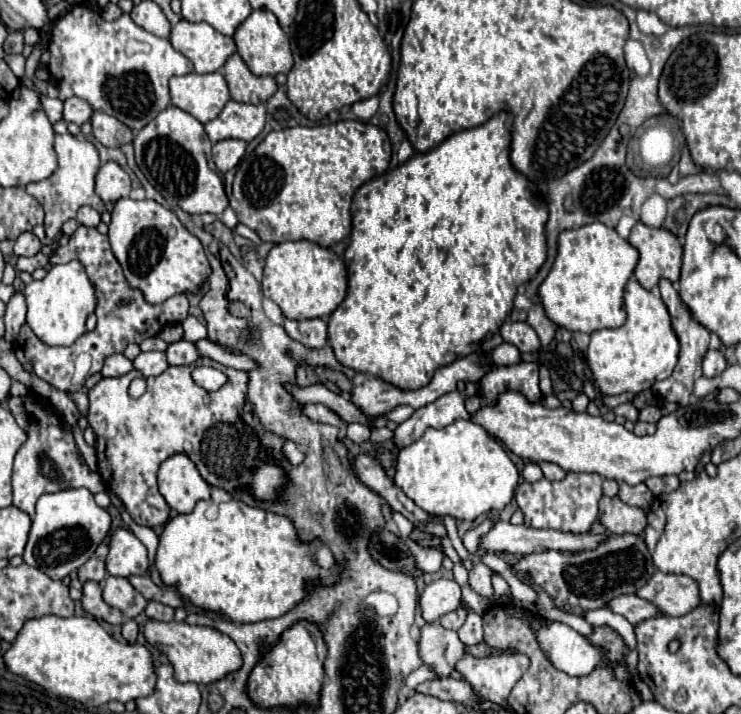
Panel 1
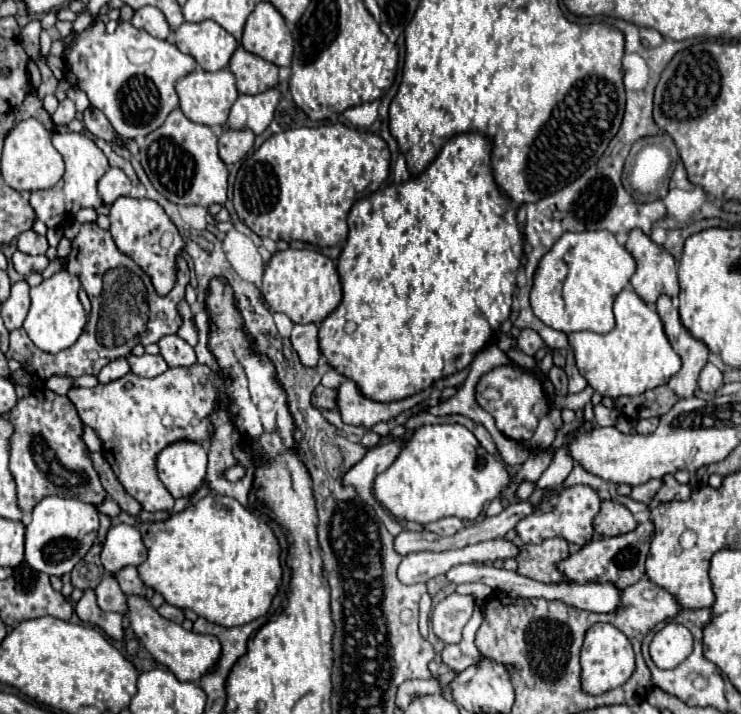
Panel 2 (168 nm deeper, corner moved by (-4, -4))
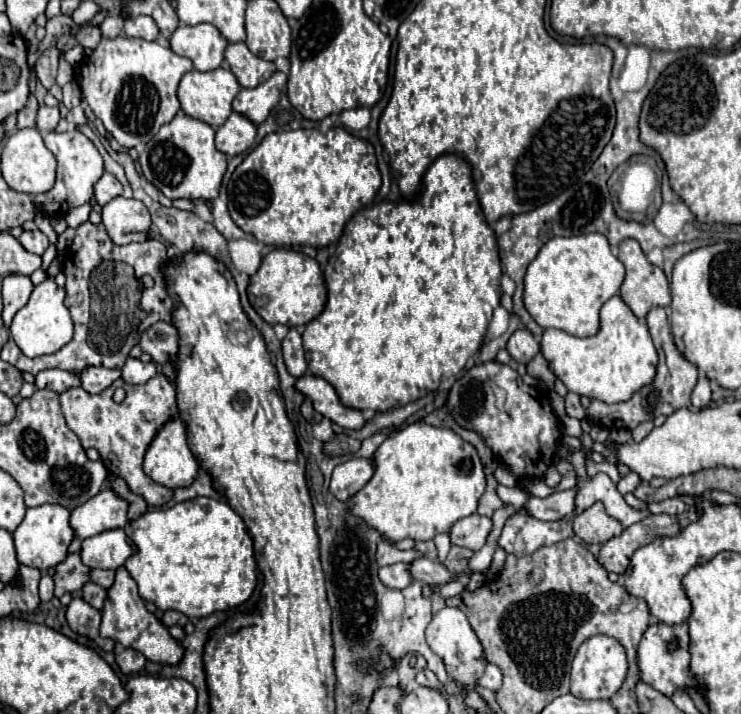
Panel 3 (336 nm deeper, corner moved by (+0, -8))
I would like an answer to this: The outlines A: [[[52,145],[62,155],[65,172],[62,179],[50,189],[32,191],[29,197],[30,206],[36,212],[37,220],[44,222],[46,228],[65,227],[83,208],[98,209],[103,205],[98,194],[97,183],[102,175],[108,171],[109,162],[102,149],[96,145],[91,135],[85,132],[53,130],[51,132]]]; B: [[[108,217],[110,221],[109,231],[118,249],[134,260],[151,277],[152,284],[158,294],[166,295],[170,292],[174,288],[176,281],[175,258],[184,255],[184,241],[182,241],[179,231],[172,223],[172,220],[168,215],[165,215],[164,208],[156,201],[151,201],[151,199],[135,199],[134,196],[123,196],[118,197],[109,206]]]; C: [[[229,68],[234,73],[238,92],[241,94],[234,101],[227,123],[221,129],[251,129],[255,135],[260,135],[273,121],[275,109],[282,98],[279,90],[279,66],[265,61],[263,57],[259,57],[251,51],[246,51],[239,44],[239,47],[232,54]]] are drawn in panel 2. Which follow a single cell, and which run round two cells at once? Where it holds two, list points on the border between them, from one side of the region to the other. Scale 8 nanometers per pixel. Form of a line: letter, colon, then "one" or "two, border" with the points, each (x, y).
A: one
B: one
C: two, border (278, 86), (272, 86), (254, 94), (241, 94)

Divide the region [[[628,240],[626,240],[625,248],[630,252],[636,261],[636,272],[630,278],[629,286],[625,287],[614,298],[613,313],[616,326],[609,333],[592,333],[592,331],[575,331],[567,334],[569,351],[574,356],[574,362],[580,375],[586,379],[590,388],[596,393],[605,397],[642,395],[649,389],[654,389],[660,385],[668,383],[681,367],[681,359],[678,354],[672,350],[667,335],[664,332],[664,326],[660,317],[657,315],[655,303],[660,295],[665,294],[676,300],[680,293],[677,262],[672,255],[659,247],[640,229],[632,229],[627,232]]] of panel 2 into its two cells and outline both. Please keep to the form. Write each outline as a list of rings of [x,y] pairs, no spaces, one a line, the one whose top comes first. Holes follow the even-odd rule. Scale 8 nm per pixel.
[[[632,229],[632,231],[627,232],[627,235],[628,240],[626,240],[625,248],[636,261],[636,272],[630,278],[629,286],[632,286],[638,297],[650,307],[655,306],[656,300],[662,294],[668,295],[668,297],[674,300],[678,299],[680,293],[678,263],[673,259],[672,255],[663,247],[656,245],[650,239],[650,236],[640,229]]]
[[[627,286],[614,298],[616,326],[609,333],[575,331],[567,334],[569,351],[580,375],[590,388],[605,397],[642,395],[649,389],[668,383],[681,367],[681,359],[672,350],[655,306],[646,305],[632,286]]]

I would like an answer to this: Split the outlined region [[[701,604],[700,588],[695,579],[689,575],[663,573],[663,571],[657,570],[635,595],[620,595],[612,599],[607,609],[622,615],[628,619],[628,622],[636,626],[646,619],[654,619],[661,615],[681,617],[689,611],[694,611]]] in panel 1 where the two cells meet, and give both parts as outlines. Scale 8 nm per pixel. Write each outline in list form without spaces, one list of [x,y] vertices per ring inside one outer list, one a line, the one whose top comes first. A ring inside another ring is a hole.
[[[657,570],[643,587],[635,593],[654,603],[662,613],[681,617],[702,604],[700,588],[689,575],[663,573]]]
[[[636,594],[620,595],[612,599],[607,609],[622,615],[625,619],[628,619],[628,622],[635,626],[642,621],[646,621],[646,619],[654,619],[655,617],[665,615],[654,603],[649,603],[647,599],[638,597]]]

